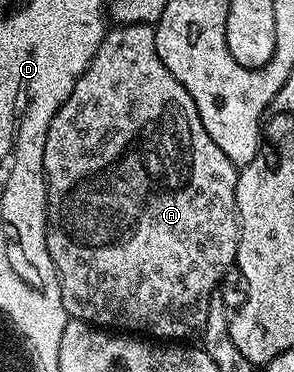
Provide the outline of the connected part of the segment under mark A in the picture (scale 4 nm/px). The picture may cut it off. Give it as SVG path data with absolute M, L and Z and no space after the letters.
M122 24L109 27L104 33L104 40L94 54L91 66L85 70L82 78L78 78L78 82L74 86L70 98L66 98L66 102L60 107L58 114L54 114L54 118L50 122L50 130L46 134L46 150L44 151L44 181L48 184L48 229L46 230L46 246L50 250L50 258L54 262L56 273L60 279L62 306L68 311L69 317L74 320L84 320L93 326L107 326L109 329L123 330L128 334L143 334L145 337L155 338L160 342L184 342L189 339L187 336L192 336L195 332L196 335L203 333L204 327L206 326L206 314L208 313L208 300L217 291L216 287L219 286L220 279L228 271L233 271L236 263L236 247L238 246L238 238L240 237L240 218L236 215L237 175L237 165L232 164L230 158L226 158L226 154L222 154L222 150L218 150L214 138L210 138L210 134L206 134L206 130L202 126L202 118L198 118L198 110L194 106L194 98L190 98L190 94L186 94L182 82L178 82L178 78L174 78L174 74L170 74L170 70L166 70L162 58L158 58L155 27L151 24Z

